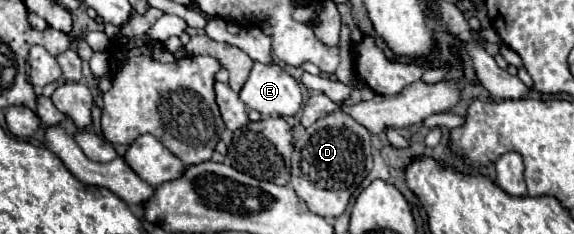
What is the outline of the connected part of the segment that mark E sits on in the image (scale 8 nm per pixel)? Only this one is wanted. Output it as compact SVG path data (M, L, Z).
M255 62L239 98L263 116L283 118L295 116L303 104L299 82L279 62Z

